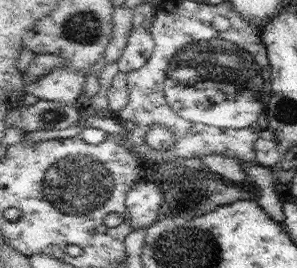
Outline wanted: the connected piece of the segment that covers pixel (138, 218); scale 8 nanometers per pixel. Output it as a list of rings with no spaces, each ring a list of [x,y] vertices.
[[[143,179],[128,196],[133,229],[149,229],[153,226],[160,217],[163,203],[165,203],[163,189],[157,183]]]

